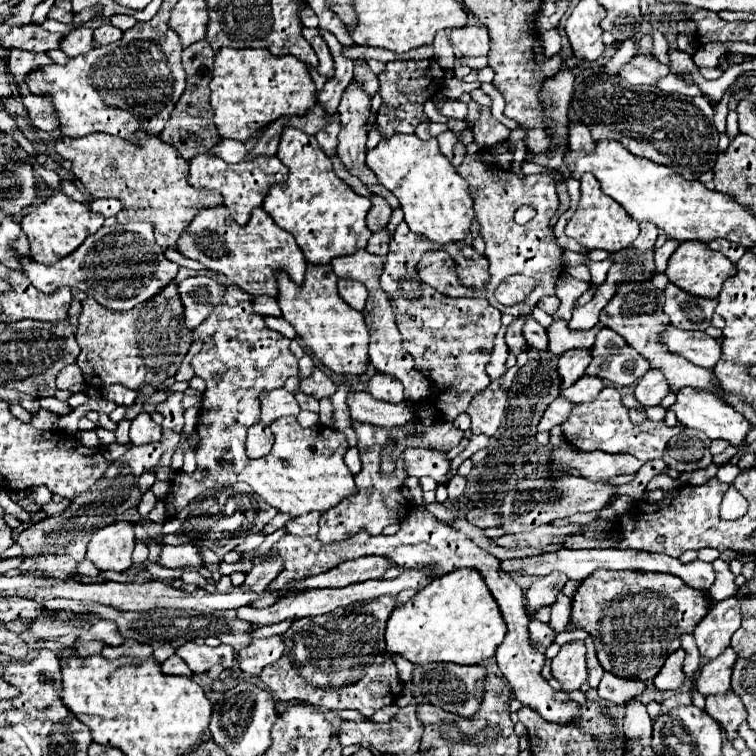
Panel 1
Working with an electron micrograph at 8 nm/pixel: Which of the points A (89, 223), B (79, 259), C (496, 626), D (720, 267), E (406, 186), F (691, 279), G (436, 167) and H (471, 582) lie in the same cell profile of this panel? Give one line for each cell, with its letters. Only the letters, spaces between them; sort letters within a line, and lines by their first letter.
A
B
C H
D F
E G

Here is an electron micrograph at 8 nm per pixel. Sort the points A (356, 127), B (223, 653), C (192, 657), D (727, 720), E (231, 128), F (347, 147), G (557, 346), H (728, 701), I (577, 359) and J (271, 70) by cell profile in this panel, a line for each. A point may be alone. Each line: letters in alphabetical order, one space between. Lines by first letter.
A F
B C
D H
E J
G
I

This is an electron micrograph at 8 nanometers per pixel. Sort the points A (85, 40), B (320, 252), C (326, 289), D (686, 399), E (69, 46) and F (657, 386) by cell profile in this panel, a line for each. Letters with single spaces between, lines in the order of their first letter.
A E
B
C
D
F

